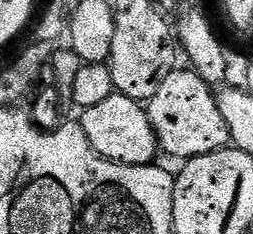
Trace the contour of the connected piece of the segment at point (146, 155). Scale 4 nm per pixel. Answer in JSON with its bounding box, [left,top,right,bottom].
[79,92,158,166]

